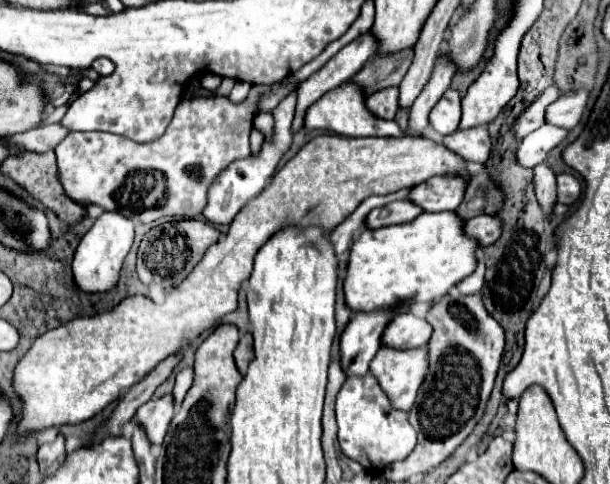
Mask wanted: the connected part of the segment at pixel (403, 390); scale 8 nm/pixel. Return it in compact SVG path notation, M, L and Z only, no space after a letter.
M380 347L370 363L370 371L376 375L380 387L390 395L392 405L408 411L418 395L420 385L428 377L428 349L392 349Z

